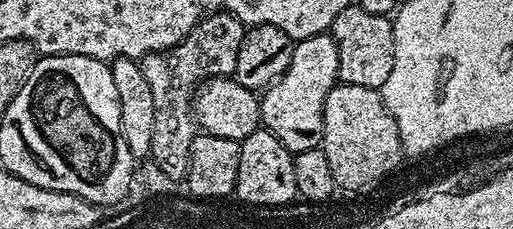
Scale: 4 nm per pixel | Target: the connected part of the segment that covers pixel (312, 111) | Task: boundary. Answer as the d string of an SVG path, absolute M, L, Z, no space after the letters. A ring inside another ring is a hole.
M331 32L295 42L290 67L260 97L260 119L292 154L321 148L326 95L338 84L338 49Z

